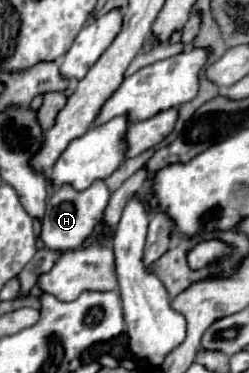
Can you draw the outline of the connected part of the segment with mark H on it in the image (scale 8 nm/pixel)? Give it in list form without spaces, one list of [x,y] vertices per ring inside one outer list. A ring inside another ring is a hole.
[[[95,181],[85,191],[75,191],[73,187],[59,187],[47,203],[45,217],[41,223],[41,241],[51,251],[67,251],[77,249],[83,241],[93,233],[95,225],[101,221],[103,211],[107,207],[111,191],[103,181]]]

